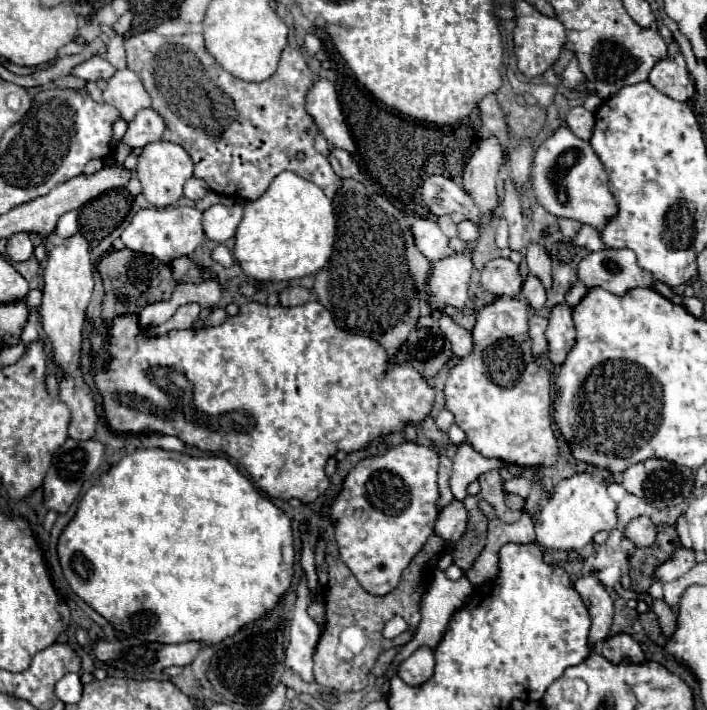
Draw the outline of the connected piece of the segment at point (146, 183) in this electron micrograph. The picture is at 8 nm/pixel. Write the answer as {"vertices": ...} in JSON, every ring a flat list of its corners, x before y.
{"vertices":[[159,140,157,144,147,144,143,148,141,156,137,158,135,174,137,174,139,182,141,182,143,196,153,206,171,206,181,198,185,182,193,176,193,160,189,158,189,154,179,144]]}

